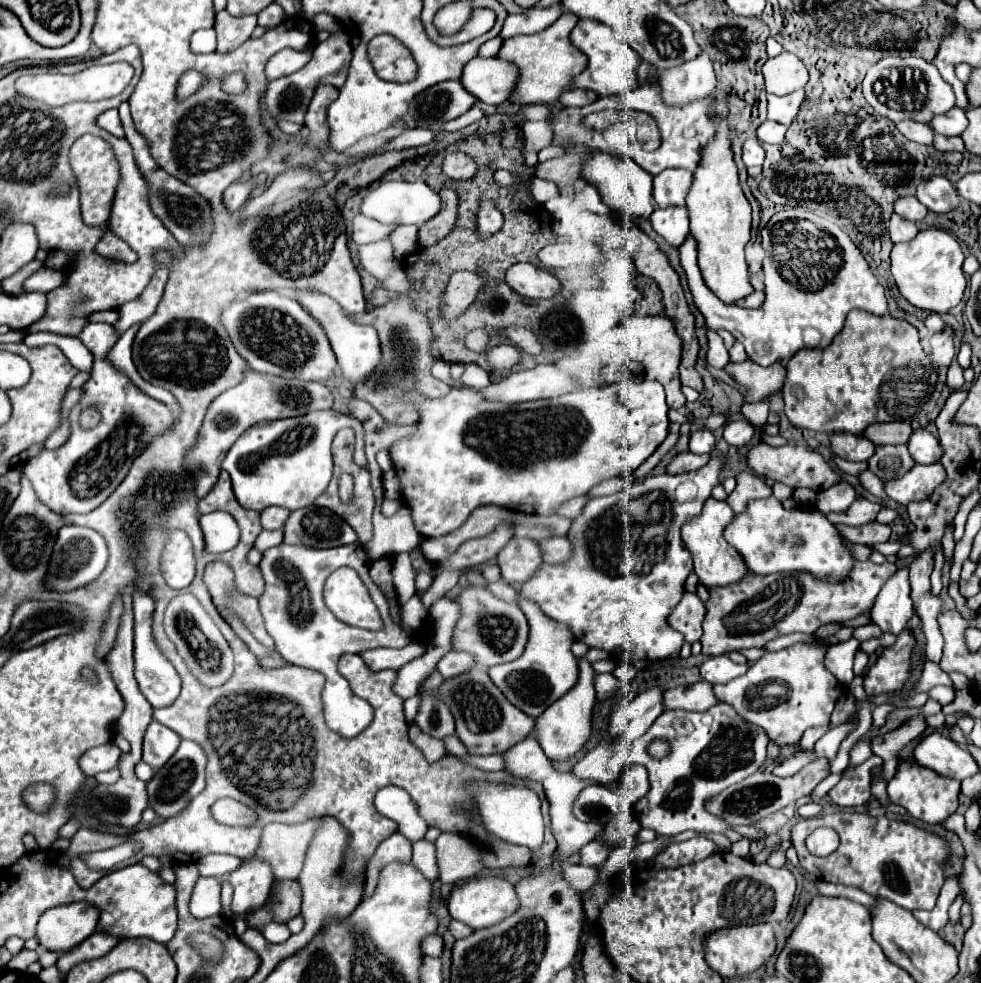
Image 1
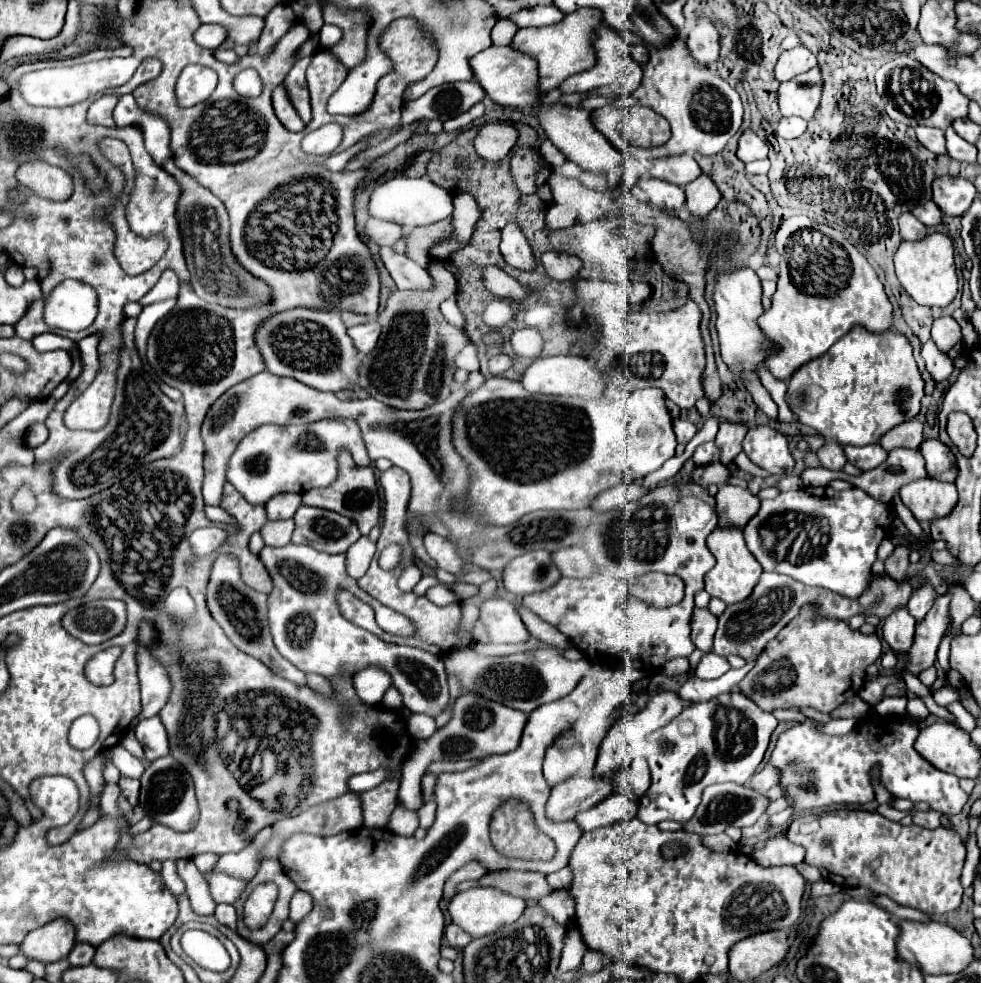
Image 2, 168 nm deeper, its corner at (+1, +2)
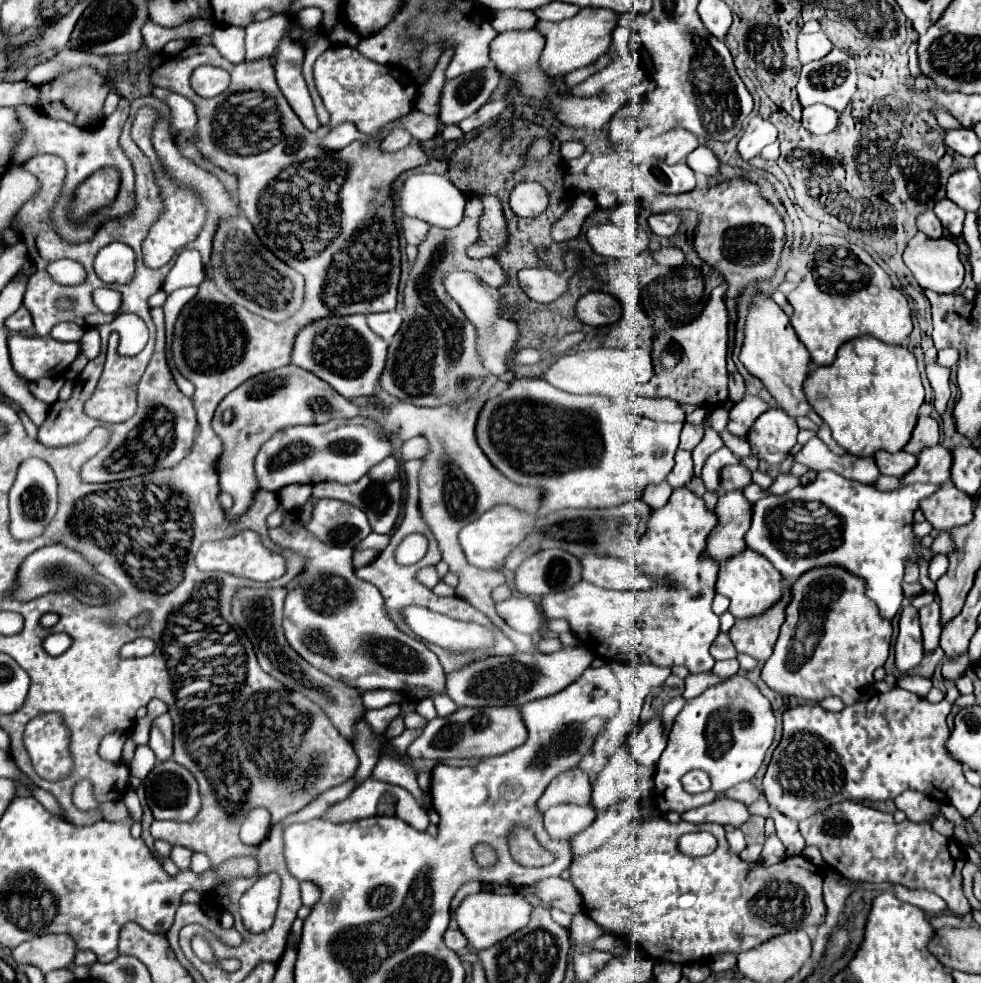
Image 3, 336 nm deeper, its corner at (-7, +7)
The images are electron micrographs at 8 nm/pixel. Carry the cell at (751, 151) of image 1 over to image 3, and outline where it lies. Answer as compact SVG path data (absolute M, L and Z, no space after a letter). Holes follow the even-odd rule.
M756 116L756 118L750 120L750 126L748 126L746 134L740 138L738 152L744 160L750 160L750 158L758 156L764 146L776 142L776 136L778 136L778 132L776 132L774 124Z

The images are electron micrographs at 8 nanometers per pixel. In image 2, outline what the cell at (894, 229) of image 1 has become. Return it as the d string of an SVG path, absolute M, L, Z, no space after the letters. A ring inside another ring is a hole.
M904 213L898 223L900 223L900 235L906 241L920 241L928 233L928 227L920 223L912 213Z

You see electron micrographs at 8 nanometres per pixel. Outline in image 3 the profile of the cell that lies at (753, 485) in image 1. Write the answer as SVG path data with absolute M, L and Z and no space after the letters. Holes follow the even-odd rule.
M732 490L720 496L716 504L718 526L708 536L706 546L706 554L718 564L746 546L744 534L748 532L748 526L752 522L752 510L754 504L744 498L742 490Z

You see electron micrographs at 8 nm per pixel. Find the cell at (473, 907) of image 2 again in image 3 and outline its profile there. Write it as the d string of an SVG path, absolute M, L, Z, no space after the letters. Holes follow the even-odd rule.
M478 892L478 894L470 894L462 900L462 904L456 910L456 920L458 920L460 930L468 938L468 944L476 950L484 950L484 948L496 944L500 938L506 938L508 934L526 926L530 920L530 912L532 912L532 906L520 892L514 892L514 894Z

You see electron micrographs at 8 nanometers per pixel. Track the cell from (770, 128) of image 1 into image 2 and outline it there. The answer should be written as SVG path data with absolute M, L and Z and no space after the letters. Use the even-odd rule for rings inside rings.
M782 117L775 125L775 133L784 139L795 139L807 128L807 122L800 117Z

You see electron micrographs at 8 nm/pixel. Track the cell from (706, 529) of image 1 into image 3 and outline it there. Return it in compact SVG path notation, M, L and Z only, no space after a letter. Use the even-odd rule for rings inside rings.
M744 548L736 556L720 564L716 592L730 598L730 612L734 614L734 618L748 618L748 616L762 614L766 606L772 606L778 602L782 594L780 580L782 580L782 574L766 558L762 558L752 548Z

